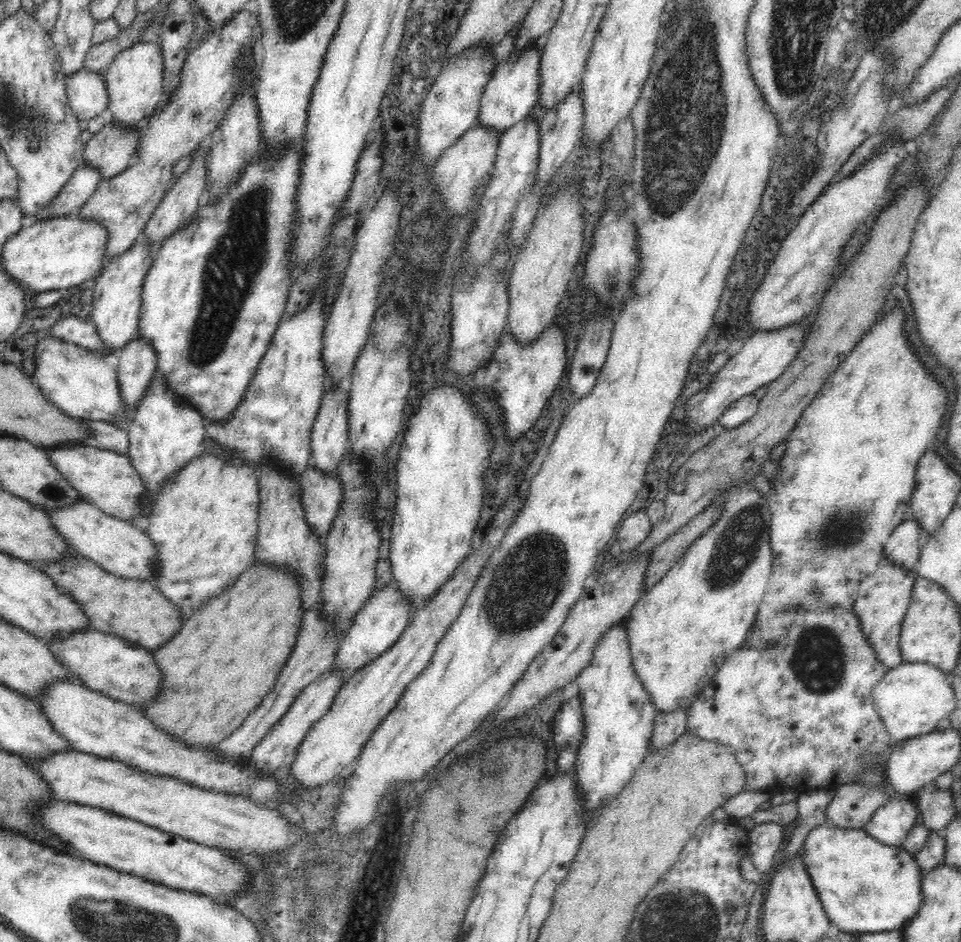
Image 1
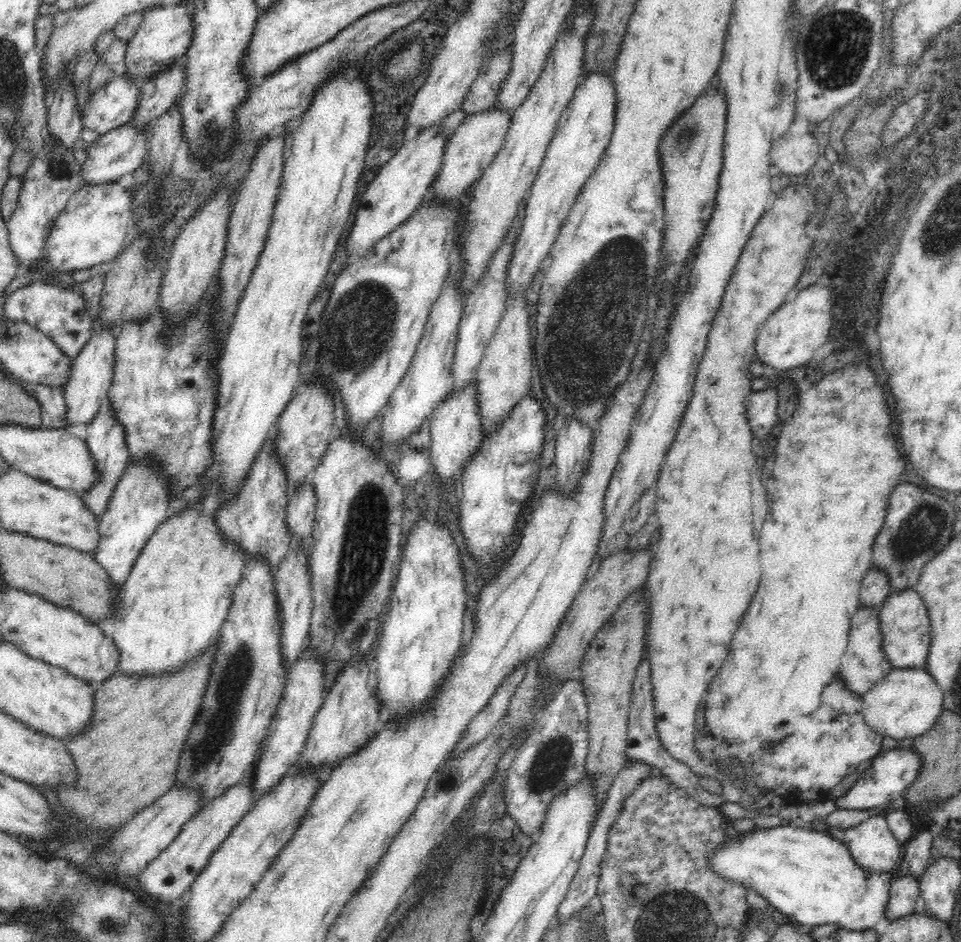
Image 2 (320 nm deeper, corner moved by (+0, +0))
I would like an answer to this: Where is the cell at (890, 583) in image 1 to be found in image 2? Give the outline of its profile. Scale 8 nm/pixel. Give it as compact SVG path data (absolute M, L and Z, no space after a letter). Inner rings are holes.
M859 607L851 620L848 644L837 675L840 675L844 687L854 695L862 696L893 669L882 650L878 612L879 609L876 607Z

